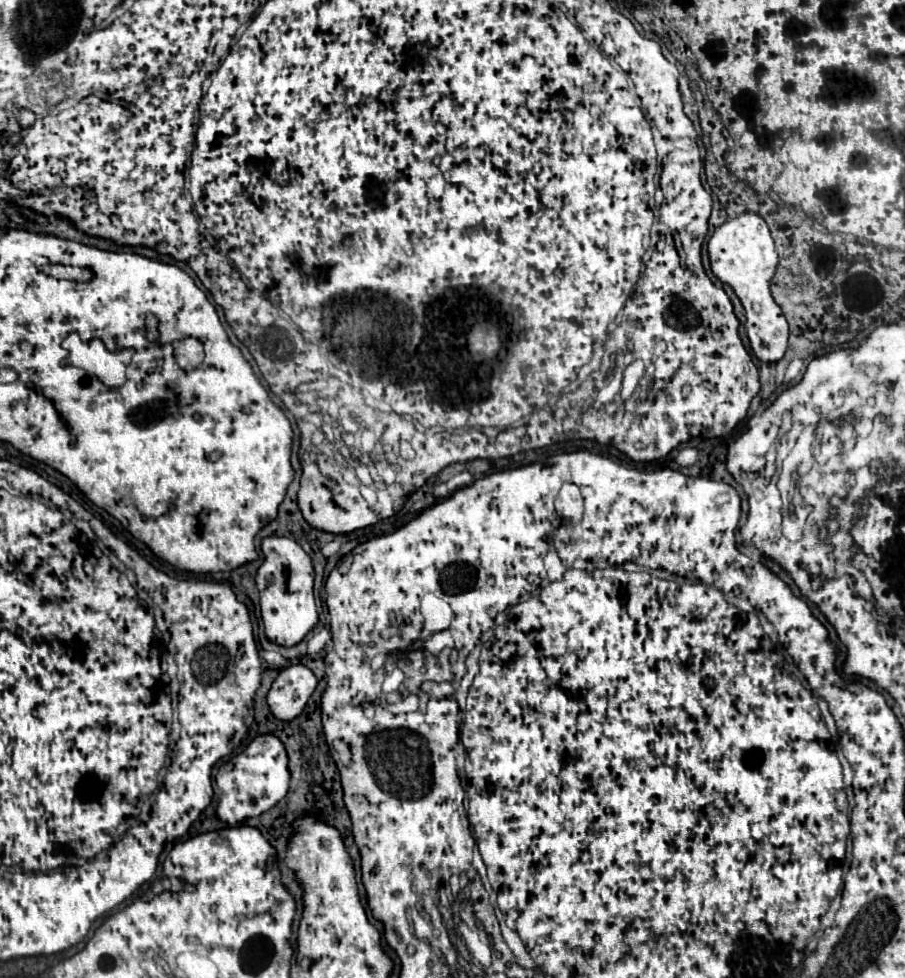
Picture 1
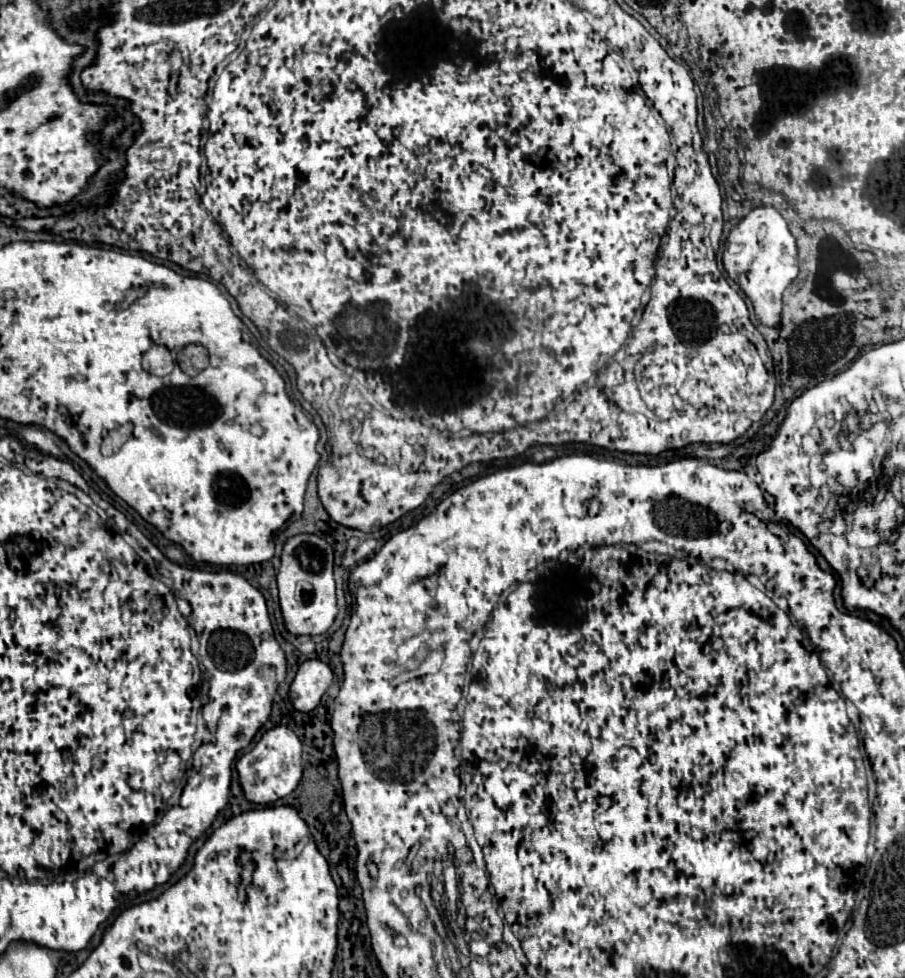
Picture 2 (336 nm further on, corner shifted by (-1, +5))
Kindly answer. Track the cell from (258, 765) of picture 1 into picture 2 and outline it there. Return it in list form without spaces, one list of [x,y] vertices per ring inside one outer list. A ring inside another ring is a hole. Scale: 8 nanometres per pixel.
[[[275,726],[263,734],[263,738],[237,760],[239,780],[245,792],[245,798],[255,804],[273,804],[275,800],[291,794],[303,774],[301,766],[301,740],[295,736],[293,730],[285,726]]]

